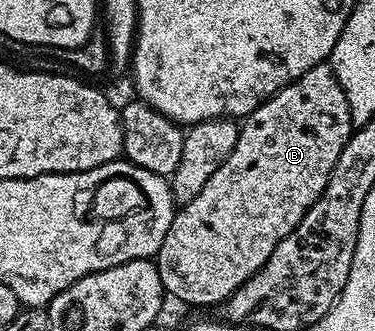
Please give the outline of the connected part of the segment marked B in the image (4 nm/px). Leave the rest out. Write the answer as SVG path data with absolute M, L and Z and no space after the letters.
M327 63L305 71L305 75L301 75L293 83L289 83L284 89L274 93L265 103L258 105L250 115L242 118L237 135L237 147L233 147L229 159L225 159L225 163L221 163L221 167L217 167L217 171L213 171L213 179L209 179L209 183L205 183L205 187L201 187L201 195L197 195L197 199L193 199L176 212L173 223L169 227L169 235L165 235L165 243L161 243L157 254L157 264L164 294L171 296L172 293L177 300L184 301L187 305L219 307L224 301L228 301L265 264L269 255L273 255L277 243L281 243L281 239L288 237L297 227L297 223L301 223L305 211L309 211L309 207L313 207L313 203L317 203L321 191L325 191L325 187L329 183L333 163L337 163L337 155L341 155L341 147L345 147L352 132L349 99L345 99L345 91L341 91L341 83L337 83L337 75Z

